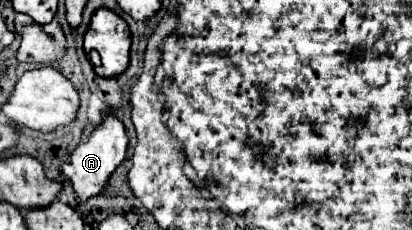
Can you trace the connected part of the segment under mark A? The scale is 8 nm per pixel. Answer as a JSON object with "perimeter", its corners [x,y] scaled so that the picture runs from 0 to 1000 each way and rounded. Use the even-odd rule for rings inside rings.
{"perimeter":[[[265,487],[250,504],[250,530],[211,591],[211,609],[187,626],[187,643],[167,670],[167,696],[153,704],[148,748],[158,774],[172,783],[192,870],[211,870],[250,826],[250,809],[260,800],[274,739],[299,704],[299,687],[308,670],[308,617],[313,609],[308,609],[299,530],[279,496]]]}

